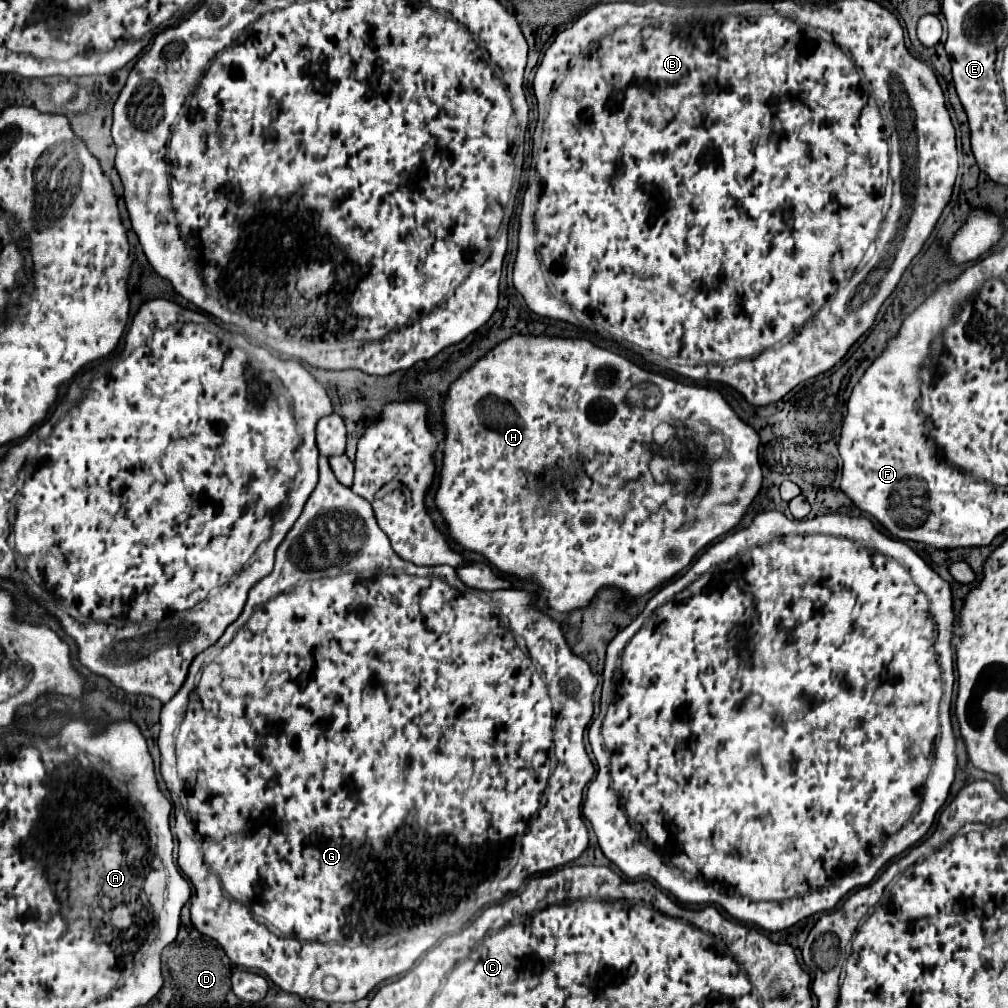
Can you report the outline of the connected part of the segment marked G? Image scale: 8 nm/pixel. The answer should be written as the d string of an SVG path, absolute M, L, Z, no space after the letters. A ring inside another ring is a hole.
M319 456L319 482L317 482L315 490L311 492L299 520L293 524L293 528L287 532L285 540L277 548L273 572L267 574L265 578L261 578L249 590L249 598L247 598L243 612L239 614L239 620L235 620L233 624L227 626L225 634L221 636L221 640L217 644L203 650L191 662L187 682L167 704L163 704L163 710L161 710L161 734L159 734L161 774L165 776L165 782L171 790L173 800L179 802L181 808L185 808L187 816L191 818L191 832L185 832L183 828L181 828L181 832L177 832L177 838L179 838L177 862L195 888L195 894L189 900L191 922L201 934L219 942L219 946L225 950L225 954L231 958L231 962L235 962L237 966L243 966L243 968L263 970L281 990L297 994L301 998L313 998L313 1000L325 1000L325 1002L355 1002L359 998L365 998L383 980L395 978L395 976L411 970L413 964L417 962L417 958L421 954L425 954L429 948L433 948L439 938L459 932L477 914L475 910L481 910L485 904L499 902L501 898L505 898L505 894L515 894L527 876L555 870L555 868L581 856L581 852L587 848L587 842L589 842L587 826L581 818L583 788L595 772L593 762L589 760L589 756L585 752L583 738L587 724L590 724L589 721L593 719L593 692L597 688L597 678L591 672L589 664L569 650L559 624L553 622L539 608L535 608L535 606L531 608L529 602L531 602L531 594L523 592L523 590L493 590L493 592L489 592L489 590L469 588L469 586L461 584L461 580L457 580L455 570L451 566L421 568L421 566L401 560L393 552L385 532L377 526L371 504L365 498L351 492L349 486L341 484L335 478L333 470L329 468L329 460L325 456ZM395 572L409 574L415 580L383 580L385 574L395 574ZM549 686L553 686L553 690L557 690L559 710L555 714L553 714L553 702L549 696ZM533 814L537 814L537 822L529 822L533 818Z

